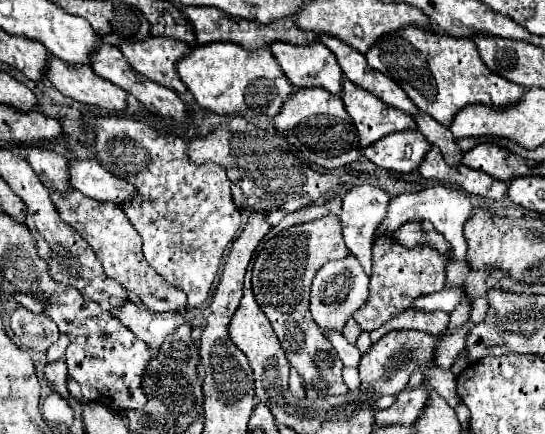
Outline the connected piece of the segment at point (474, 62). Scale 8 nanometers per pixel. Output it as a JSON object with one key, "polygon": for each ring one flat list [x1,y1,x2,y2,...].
{"polygon":[[402,27,388,33,366,51,366,61,372,69,396,81,420,111,426,111,446,127,452,117,470,103,506,107,516,103,524,93,520,85,494,75,482,63,472,39,454,39,436,29,426,31,424,27]]}

